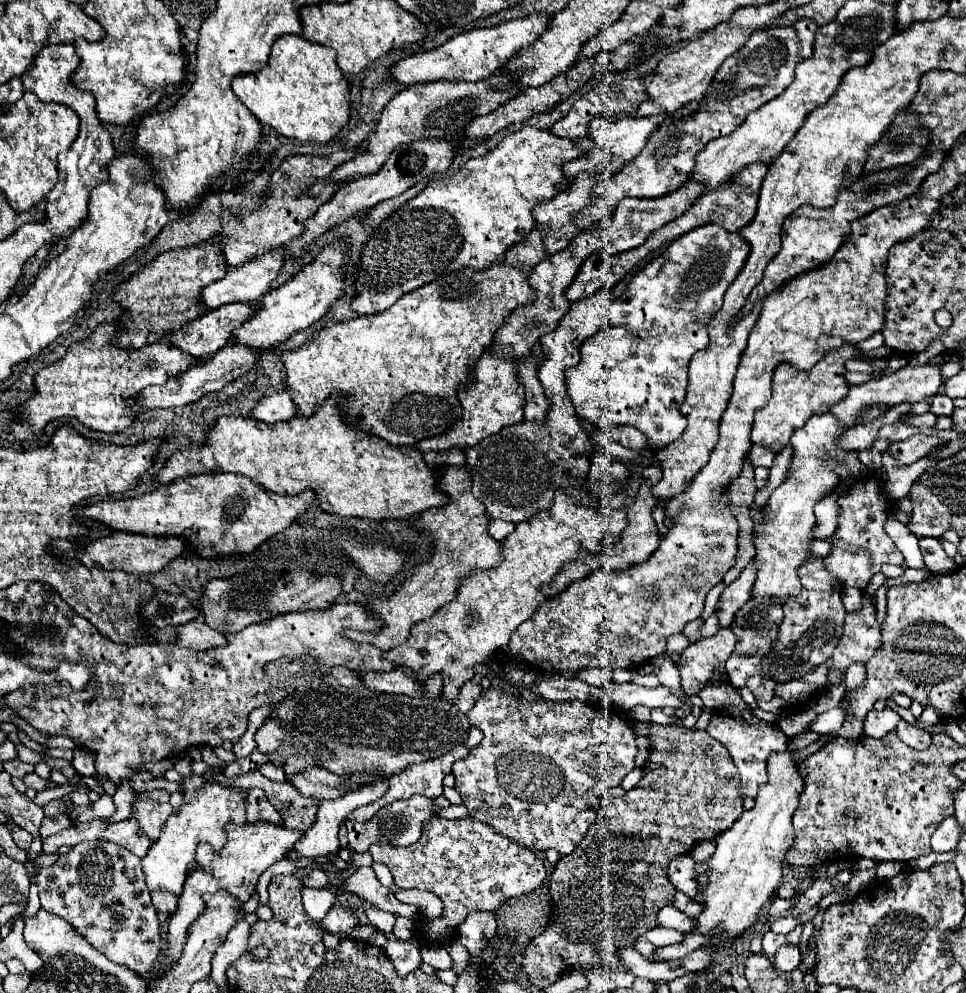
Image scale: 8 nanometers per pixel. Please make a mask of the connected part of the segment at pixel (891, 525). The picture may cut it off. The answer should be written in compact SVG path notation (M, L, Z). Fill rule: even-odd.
M896 510L888 512L888 520L884 522L884 530L894 540L898 550L904 554L906 564L910 568L924 568L924 560L922 560L922 552L920 552L920 546L918 546L918 538L898 520Z

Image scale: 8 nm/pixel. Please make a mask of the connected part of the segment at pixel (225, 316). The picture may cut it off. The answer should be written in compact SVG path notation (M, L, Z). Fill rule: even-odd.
M234 302L208 310L202 318L198 318L198 322L190 322L190 326L182 326L182 330L170 334L168 342L204 360L228 346L234 338L234 330L248 322L256 312L258 308L246 302Z

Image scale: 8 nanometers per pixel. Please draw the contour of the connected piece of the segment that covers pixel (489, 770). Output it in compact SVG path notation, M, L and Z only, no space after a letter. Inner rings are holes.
M492 686L476 700L474 708L468 712L468 718L470 718L472 726L478 726L484 732L484 740L476 748L470 750L468 758L454 762L452 774L456 778L456 790L460 792L460 796L464 800L464 806L468 808L472 818L492 826L498 834L514 840L516 844L520 844L524 848L530 848L532 852L546 852L550 848L556 848L562 856L574 852L574 848L582 842L584 834L596 822L596 816L598 816L598 810L600 810L600 798L610 788L620 786L624 776L636 768L634 760L636 760L636 754L638 754L638 746L636 746L634 733L626 726L626 722L622 720L622 715L618 716L617 713L610 712L609 709L596 708L596 706L590 706L590 704L584 704L584 702L576 702L576 700L572 700L572 702L526 702L522 698L522 702L518 702L508 692L500 690L498 686Z

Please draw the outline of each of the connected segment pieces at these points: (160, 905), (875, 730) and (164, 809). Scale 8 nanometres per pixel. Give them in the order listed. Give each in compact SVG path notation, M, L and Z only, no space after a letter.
M156 890L151 894L152 903L158 912L173 914L178 906L178 896L168 890Z
M890 708L870 710L868 716L864 718L864 734L870 738L884 738L886 734L890 734L896 728L898 720L900 720L900 716Z
M140 800L138 806L134 808L134 818L140 822L142 830L150 830L152 842L160 836L162 826L170 818L174 808L168 802L156 802L156 800Z

